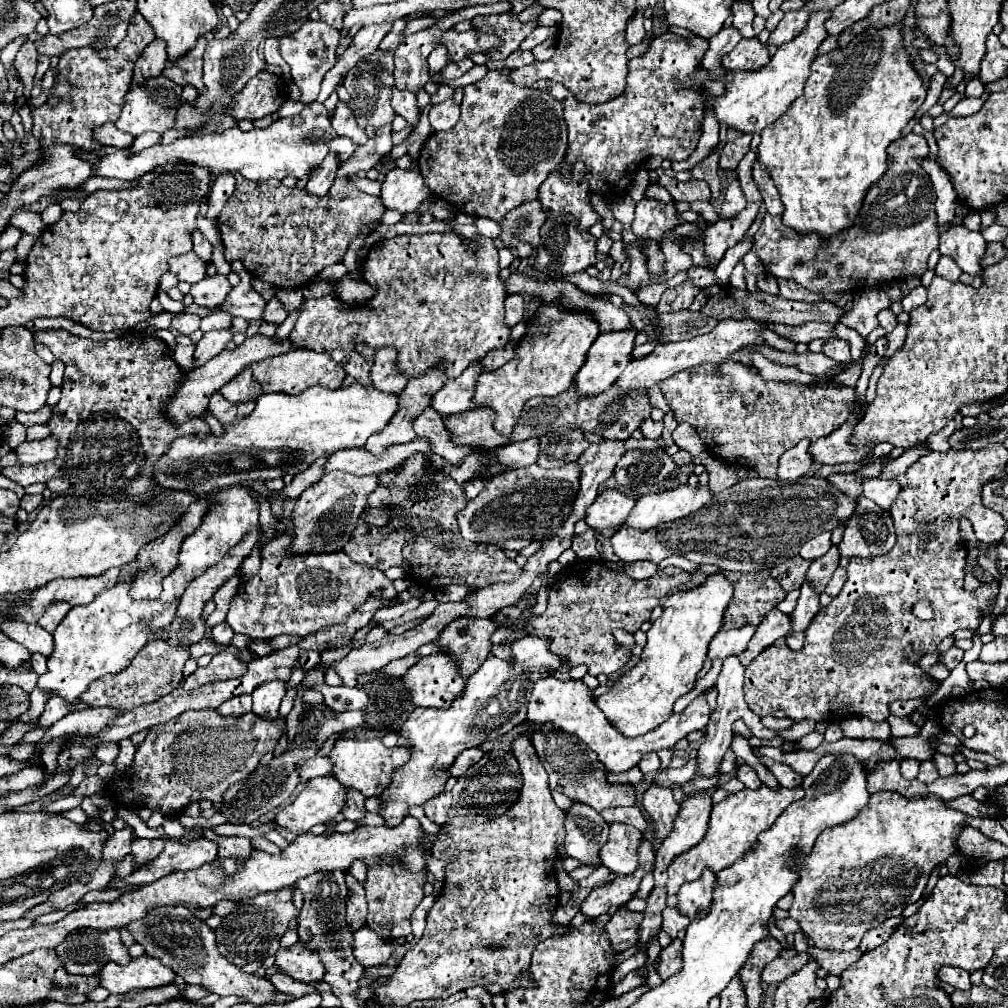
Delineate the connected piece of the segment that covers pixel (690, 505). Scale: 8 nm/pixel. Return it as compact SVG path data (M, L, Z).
M679 485L675 489L667 489L661 493L643 495L637 499L637 505L627 517L627 525L637 529L653 529L661 523L675 521L687 517L689 513L695 513L711 499L713 493L707 485Z

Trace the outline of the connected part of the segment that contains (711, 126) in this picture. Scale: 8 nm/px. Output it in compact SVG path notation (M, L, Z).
M707 109L705 113L705 119L703 119L703 135L699 139L699 145L695 149L695 153L687 159L687 161L672 161L671 168L676 172L682 171L682 166L695 166L697 165L697 159L703 159L703 157L709 157L711 149L719 143L719 121L715 117L715 111L713 109Z

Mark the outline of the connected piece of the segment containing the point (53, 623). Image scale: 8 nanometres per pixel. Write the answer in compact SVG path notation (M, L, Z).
M53 603L49 605L49 609L43 613L43 617L39 619L41 627L49 633L53 633L57 629L57 625L63 621L63 617L69 613L71 605L65 605L65 603Z

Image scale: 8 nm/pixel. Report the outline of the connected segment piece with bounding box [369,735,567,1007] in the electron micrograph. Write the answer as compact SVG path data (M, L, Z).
M527 735L519 737L515 743L513 743L513 755L515 759L519 761L519 767L521 767L521 775L523 775L523 789L521 789L521 797L519 801L503 815L503 817L495 817L493 821L489 817L455 817L453 821L449 821L445 827L441 827L441 833L437 837L437 841L433 843L431 847L431 853L437 857L437 859L447 859L449 865L447 865L447 879L445 879L445 889L437 895L433 907L429 909L427 913L427 927L423 931L423 937L417 941L415 947L411 947L407 951L407 955L403 957L403 961L397 965L395 973L389 977L389 981L385 985L377 985L375 987L375 993L369 997L369 1001L373 1001L375 1005L379 1007L387 1007L387 1005L399 1005L399 1007L407 1007L411 1001L419 1001L419 999L447 999L449 995L457 993L457 991L463 991L463 989L469 989L469 987L475 987L475 985L489 985L489 983L499 983L503 989L513 989L513 987L527 987L527 985L533 985L531 977L529 977L529 959L531 959L531 951L533 947L547 939L547 937L553 937L553 935L563 935L567 931L567 927L557 927L553 925L549 919L551 915L555 913L557 909L557 901L559 901L559 887L557 887L557 877L555 877L555 859L557 859L557 849L559 845L565 841L565 829L563 829L563 821L565 821L565 813L555 805L553 797L551 797L551 791L549 791L549 785L547 785L547 771L543 769L543 765L539 763L537 755L535 755L535 749L529 741Z

